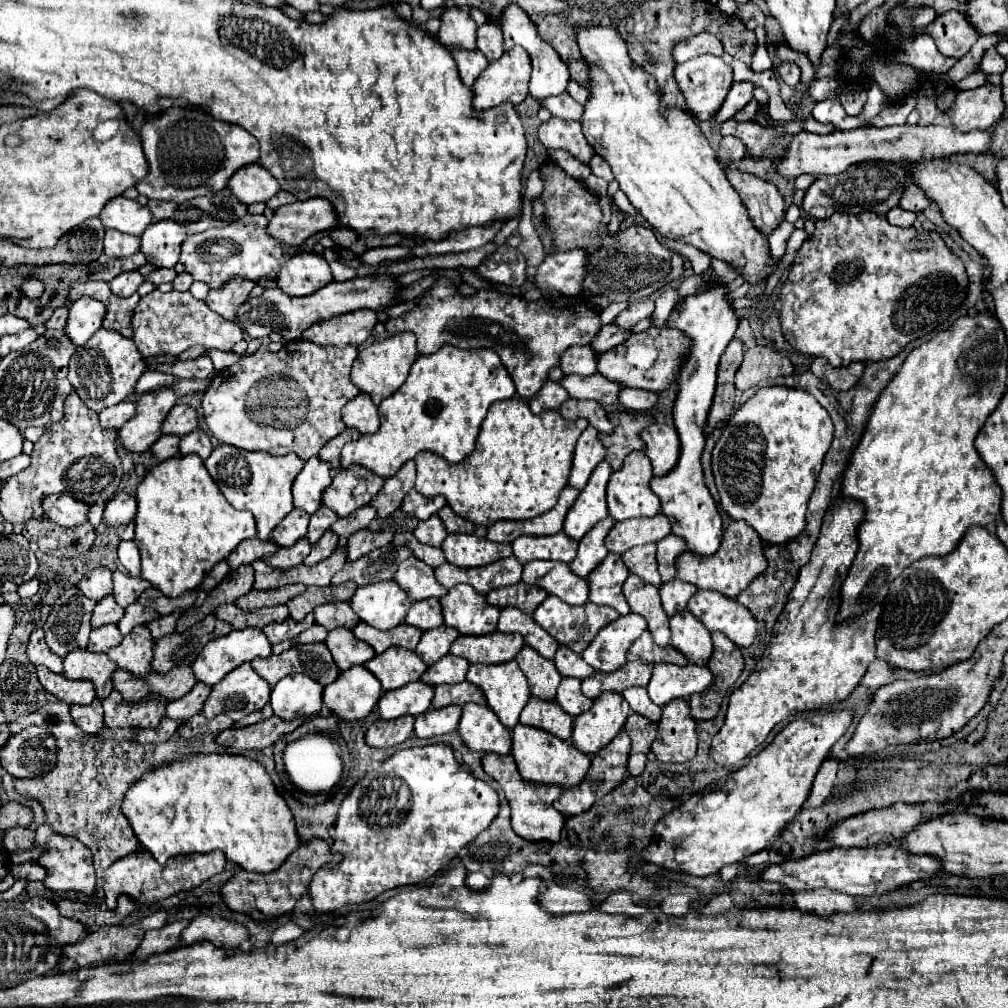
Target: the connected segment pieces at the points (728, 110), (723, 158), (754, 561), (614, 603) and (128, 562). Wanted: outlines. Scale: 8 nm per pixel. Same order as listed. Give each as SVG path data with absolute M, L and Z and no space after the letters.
M734 82L732 88L730 88L730 92L728 92L728 96L726 96L724 106L722 106L720 112L714 116L716 122L726 122L726 120L730 120L738 110L742 110L742 108L754 98L752 92L754 92L754 84L750 84L750 82Z
M722 138L720 148L718 148L718 162L720 164L730 164L736 160L742 160L746 154L744 144L740 144L740 140L736 138Z
M734 520L724 530L724 538L716 554L700 556L700 554L692 554L690 550L682 552L676 558L676 570L678 570L676 578L682 582L690 582L696 588L704 588L704 590L710 588L710 590L722 592L724 596L736 598L760 572L766 570L768 564L762 548L764 548L762 540L760 536L756 536L754 528L748 528L744 520Z
M610 552L606 556L606 560L602 560L602 564L596 566L588 576L590 602L602 604L602 606L612 606L620 614L628 614L630 606L622 594L622 584L628 578L628 574L630 572L628 572L626 564L622 562L622 558L614 552Z
M122 540L118 544L118 558L130 576L134 576L134 578L140 576L140 554L138 554L134 540Z

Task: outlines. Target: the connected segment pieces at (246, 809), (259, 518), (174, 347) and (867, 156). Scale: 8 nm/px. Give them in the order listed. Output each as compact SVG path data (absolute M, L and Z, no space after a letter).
M188 754L144 772L124 794L122 814L132 824L138 842L160 862L192 852L222 850L228 860L248 872L272 872L300 844L292 812L272 782L270 774L256 760L242 754Z
M220 444L212 450L208 460L204 462L206 470L214 478L214 482L220 486L226 500L236 510L248 510L256 518L258 538L268 538L276 524L288 514L292 506L292 482L296 474L302 470L304 460L296 454L286 456L272 456L268 452L246 452L230 444Z
M158 288L142 296L132 316L132 340L144 358L154 356L180 356L194 344L230 352L236 342L244 338L244 332L234 322L212 312L202 300L196 300L190 292L160 292Z
M888 126L888 128L856 128L848 132L832 132L826 136L800 132L792 144L788 154L778 162L778 172L784 178L798 178L800 174L812 176L828 176L840 174L848 166L866 162L866 160L886 160L886 162L918 162L918 160L934 160L934 158L950 158L954 154L980 154L988 152L992 144L992 128L958 132L954 126Z

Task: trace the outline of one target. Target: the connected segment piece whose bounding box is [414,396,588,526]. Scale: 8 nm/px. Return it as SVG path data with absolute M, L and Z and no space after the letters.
M518 396L498 400L488 410L474 452L458 464L420 452L416 460L416 490L424 496L444 496L462 518L490 526L496 520L528 520L548 512L568 484L574 444L588 420L564 420L558 410L532 414Z

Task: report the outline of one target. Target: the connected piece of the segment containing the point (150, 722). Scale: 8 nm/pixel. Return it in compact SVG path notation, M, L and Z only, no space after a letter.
M114 690L108 698L102 700L104 708L104 722L110 728L126 728L126 726L154 726L164 718L164 700L140 700L140 702L126 702Z

